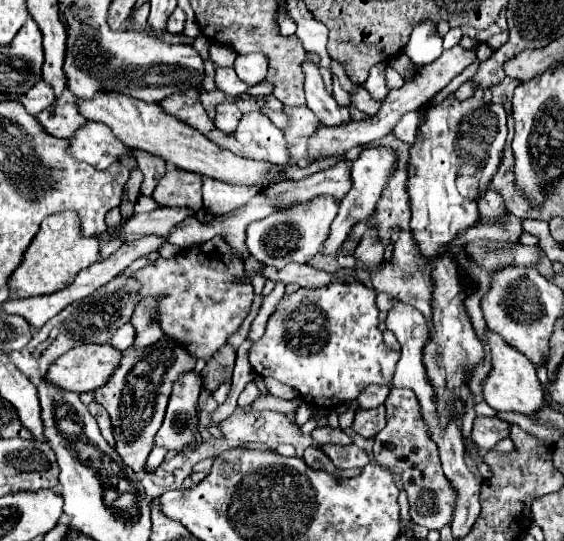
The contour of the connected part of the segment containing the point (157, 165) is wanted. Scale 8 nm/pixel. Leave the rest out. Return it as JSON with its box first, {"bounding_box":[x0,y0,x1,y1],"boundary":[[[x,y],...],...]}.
{"bounding_box":[136,151,166,197],"boundary":[[[138,151],[136,153],[136,163],[138,163],[138,169],[144,175],[142,195],[150,197],[152,191],[154,191],[154,187],[158,185],[158,181],[162,179],[162,175],[166,173],[166,163],[164,163],[164,159],[154,157],[154,155],[148,155],[144,151]]]}

